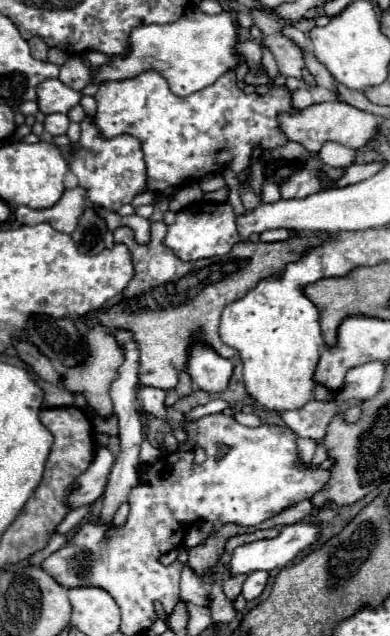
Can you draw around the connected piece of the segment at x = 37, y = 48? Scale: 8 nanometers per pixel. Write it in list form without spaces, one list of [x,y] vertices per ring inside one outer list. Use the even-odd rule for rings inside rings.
[[[32,38],[28,44],[30,44],[30,52],[32,52],[32,56],[34,56],[36,60],[42,60],[42,62],[48,60],[48,58],[46,58],[46,54],[48,54],[48,46],[44,44],[42,38]]]

